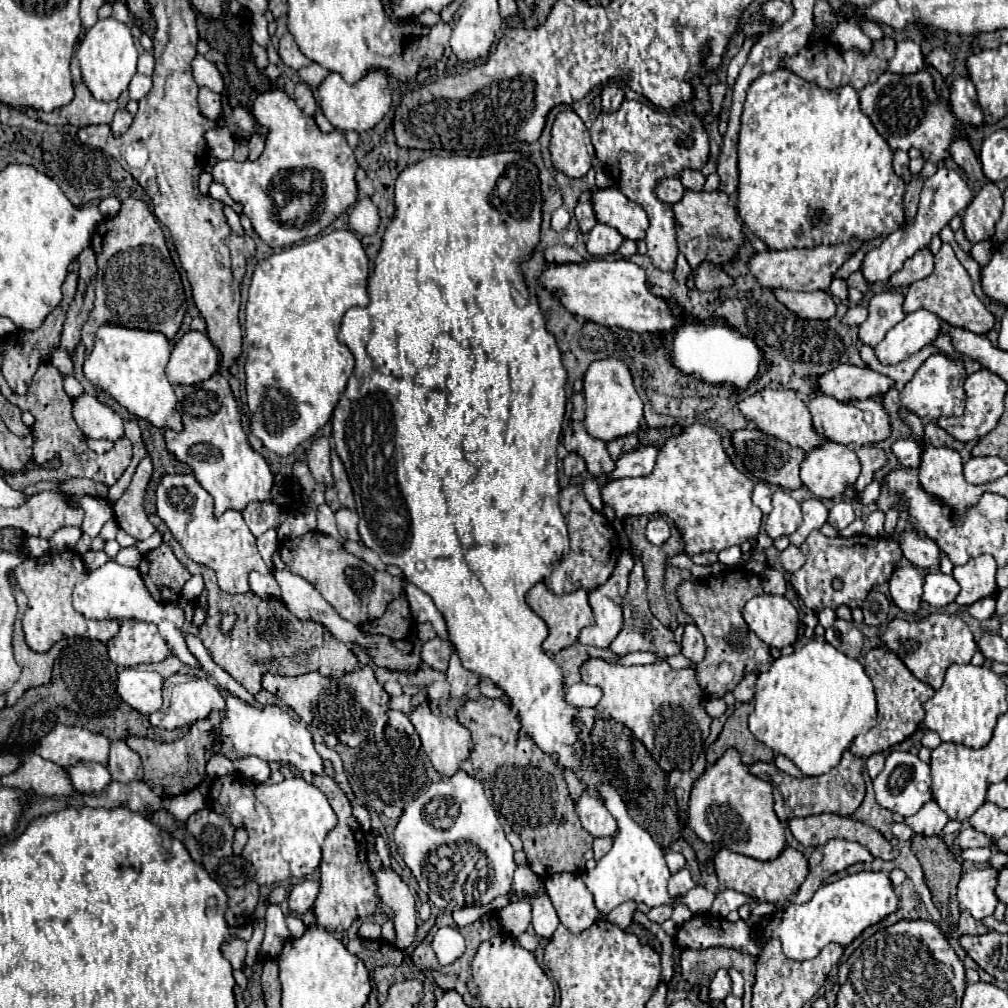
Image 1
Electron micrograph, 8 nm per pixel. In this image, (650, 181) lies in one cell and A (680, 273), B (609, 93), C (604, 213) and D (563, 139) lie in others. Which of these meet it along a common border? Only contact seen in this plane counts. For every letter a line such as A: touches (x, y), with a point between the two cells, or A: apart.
A: touches (675, 261)
B: touches (614, 108)
C: touches (638, 205)
D: touches (592, 145)

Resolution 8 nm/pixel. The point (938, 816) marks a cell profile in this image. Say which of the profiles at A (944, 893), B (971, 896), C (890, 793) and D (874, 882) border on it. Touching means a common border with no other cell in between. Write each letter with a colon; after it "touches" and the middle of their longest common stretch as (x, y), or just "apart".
A: touches (926, 834)
B: apart
C: touches (919, 809)
D: apart

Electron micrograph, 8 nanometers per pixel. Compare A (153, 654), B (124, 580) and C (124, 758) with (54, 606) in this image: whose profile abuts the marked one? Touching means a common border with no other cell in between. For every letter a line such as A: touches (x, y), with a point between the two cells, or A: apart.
A: touches (115, 633)
B: touches (81, 613)
C: apart

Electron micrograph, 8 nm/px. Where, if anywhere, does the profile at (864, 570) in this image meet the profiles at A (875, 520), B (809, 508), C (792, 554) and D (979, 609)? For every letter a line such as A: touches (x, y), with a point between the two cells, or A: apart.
A: touches (873, 537)
B: touches (808, 535)
C: touches (802, 564)
D: apart

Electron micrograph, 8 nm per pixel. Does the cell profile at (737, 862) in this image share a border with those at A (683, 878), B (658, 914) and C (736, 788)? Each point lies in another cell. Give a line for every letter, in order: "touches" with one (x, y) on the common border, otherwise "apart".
A: apart
B: apart
C: touches (749, 855)

